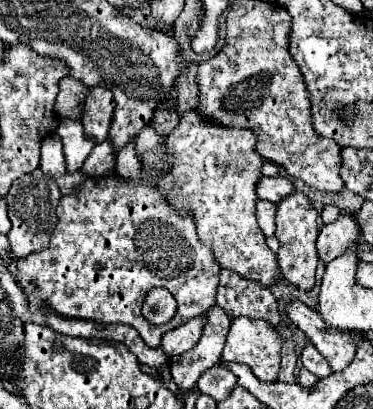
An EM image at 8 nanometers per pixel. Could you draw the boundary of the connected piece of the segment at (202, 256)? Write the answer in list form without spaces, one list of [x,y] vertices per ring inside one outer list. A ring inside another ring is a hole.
[[[146,170],[142,172],[142,182],[120,177],[114,172],[102,178],[86,178],[82,184],[82,192],[78,192],[78,196],[62,196],[56,214],[58,214],[58,224],[50,236],[48,248],[16,262],[16,278],[28,296],[30,312],[40,310],[42,304],[48,304],[62,316],[70,318],[88,318],[100,324],[118,324],[118,322],[130,324],[138,330],[140,338],[150,348],[158,348],[160,338],[168,330],[174,330],[180,324],[184,324],[184,310],[188,322],[216,304],[218,266],[214,264],[214,256],[210,256],[210,252],[202,248],[202,242],[198,240],[190,216],[184,218],[170,212],[170,206],[166,206],[166,200],[162,200],[160,192],[154,188]],[[30,280],[36,282],[38,290],[30,286]],[[156,286],[170,290],[170,294],[178,302],[174,318],[162,326],[150,324],[140,312],[148,290]]]

